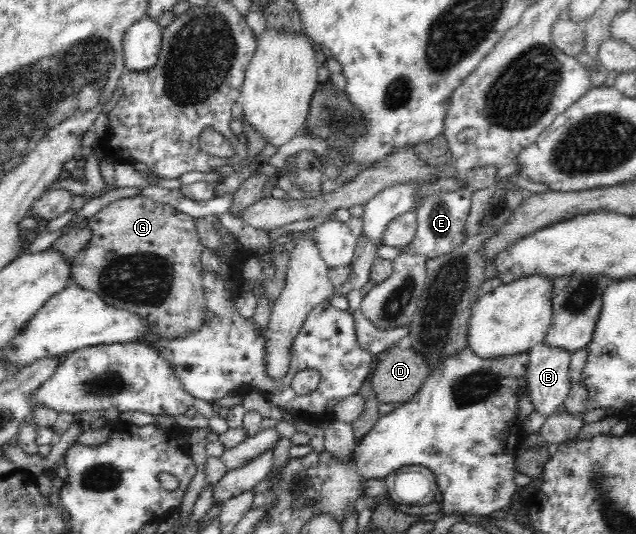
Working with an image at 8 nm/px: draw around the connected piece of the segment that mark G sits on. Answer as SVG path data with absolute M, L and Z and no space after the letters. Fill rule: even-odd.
M136 195L134 197L121 198L111 202L109 205L100 209L94 216L88 218L87 226L91 229L91 240L87 246L77 253L77 256L71 261L72 280L75 284L85 288L85 290L95 292L101 296L101 299L115 308L121 308L125 311L135 313L141 318L149 321L149 327L153 329L153 334L169 337L169 339L184 337L188 332L198 329L205 324L206 300L202 285L202 265L201 252L204 246L199 240L198 230L196 229L195 218L180 212L172 205L153 201L147 196Z

